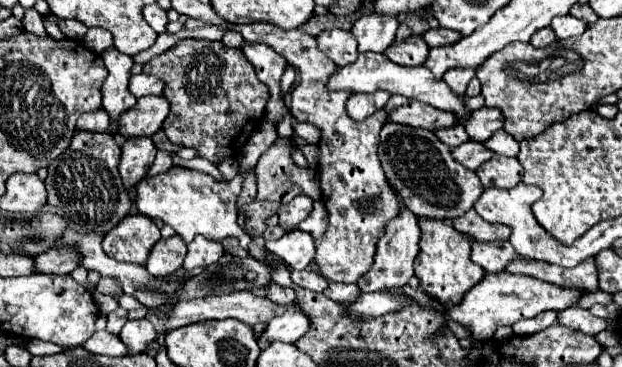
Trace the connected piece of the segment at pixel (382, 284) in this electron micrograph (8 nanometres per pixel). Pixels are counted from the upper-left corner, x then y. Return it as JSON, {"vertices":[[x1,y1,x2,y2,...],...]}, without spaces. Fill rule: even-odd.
{"vertices":[[403,203,399,207,399,215,385,225,385,235,377,243,377,255,371,271,359,279,359,289,369,291,383,291,391,287,405,287,407,281,413,277,413,263,419,255,419,237,421,229,417,223,417,215,411,213]]}

